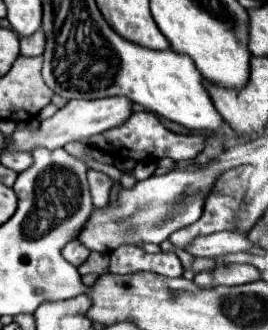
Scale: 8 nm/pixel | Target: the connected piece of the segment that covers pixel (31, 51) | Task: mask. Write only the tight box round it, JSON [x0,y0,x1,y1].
[20,30,46,56]

